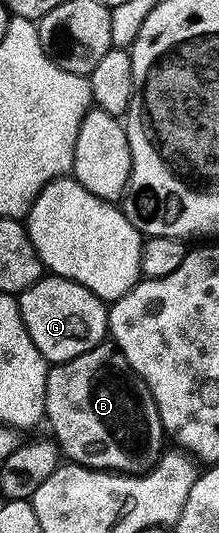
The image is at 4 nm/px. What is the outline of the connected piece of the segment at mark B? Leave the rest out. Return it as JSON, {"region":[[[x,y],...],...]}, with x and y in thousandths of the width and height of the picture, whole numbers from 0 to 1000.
{"region":[[[457,647],[406,655],[406,662],[370,662],[370,670],[333,670],[292,681],[256,681],[215,698],[215,720],[205,722],[205,794],[233,799],[228,814],[256,831],[269,833],[269,844],[329,869],[361,869],[379,876],[420,876],[447,884],[539,884],[571,891],[644,891],[703,876],[712,865],[753,844],[753,811],[735,797],[735,782],[717,775],[717,760],[699,752],[689,734],[639,711],[612,692],[571,677],[571,670],[521,647]]]}

